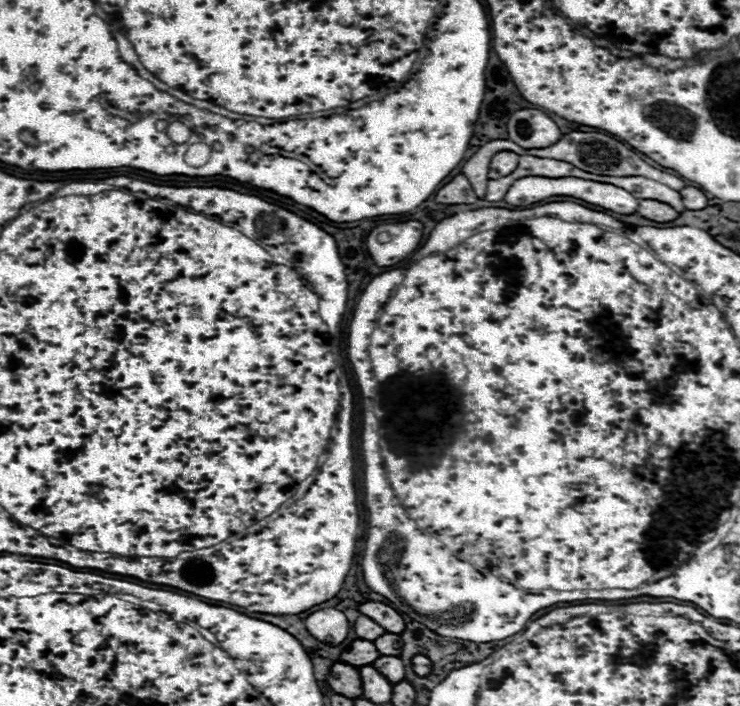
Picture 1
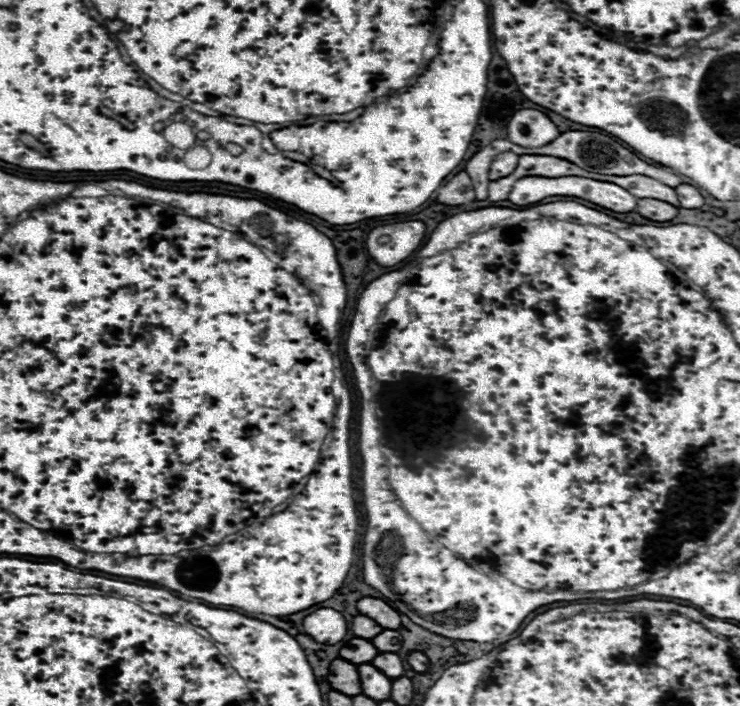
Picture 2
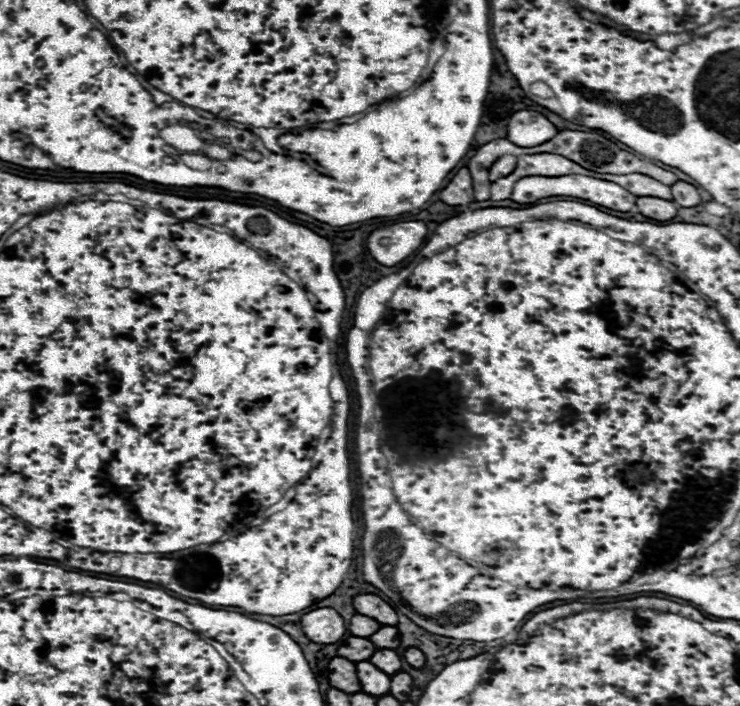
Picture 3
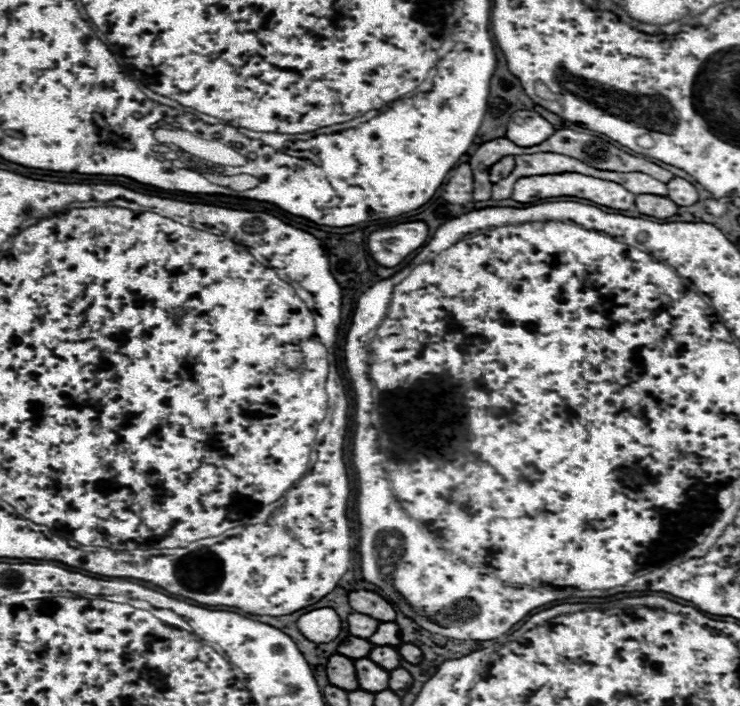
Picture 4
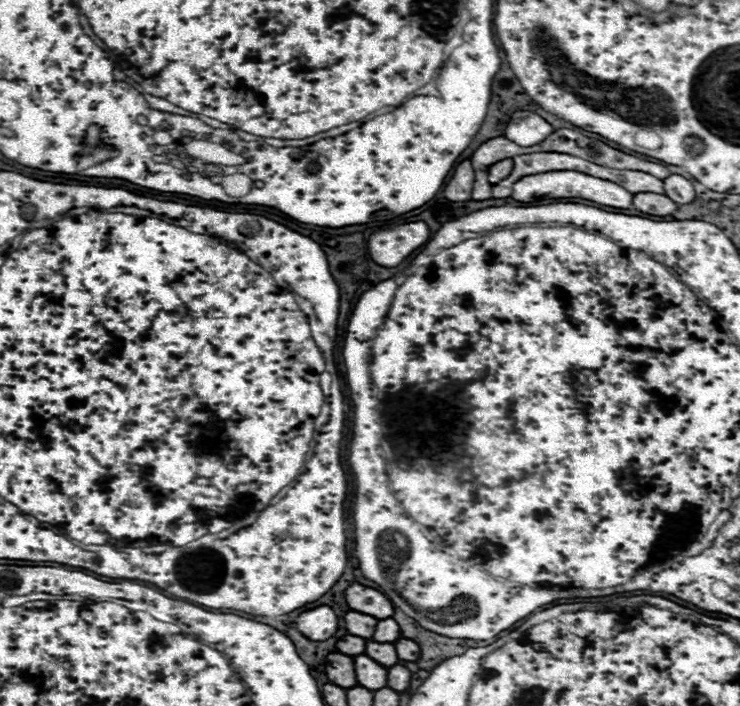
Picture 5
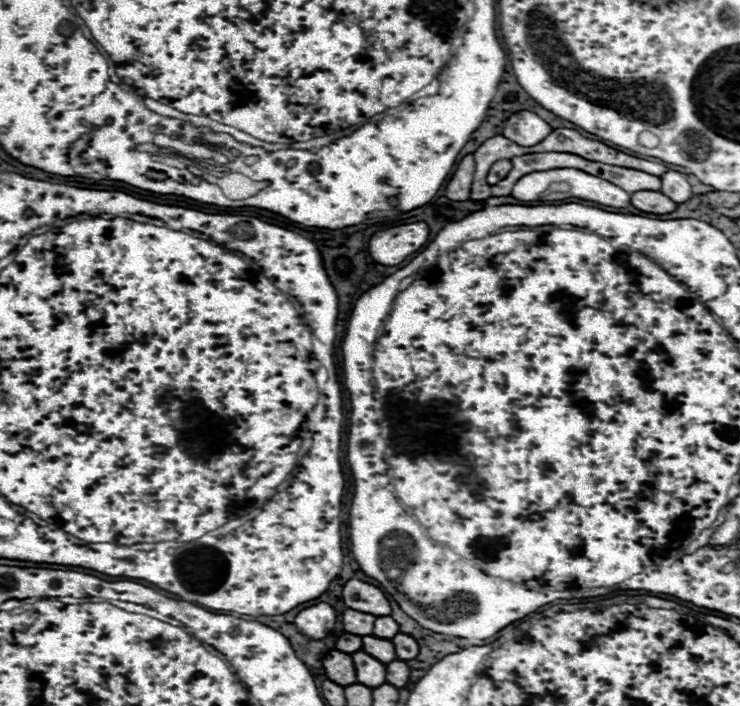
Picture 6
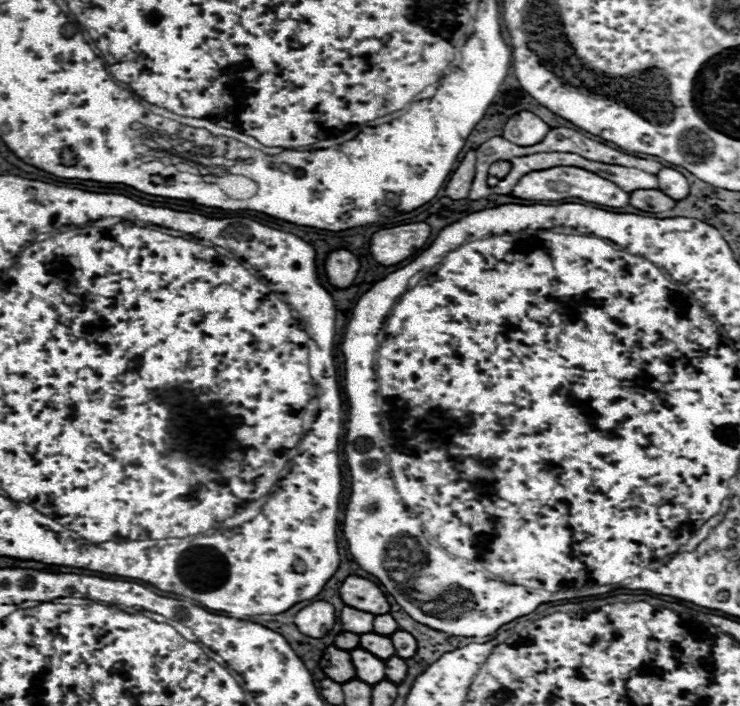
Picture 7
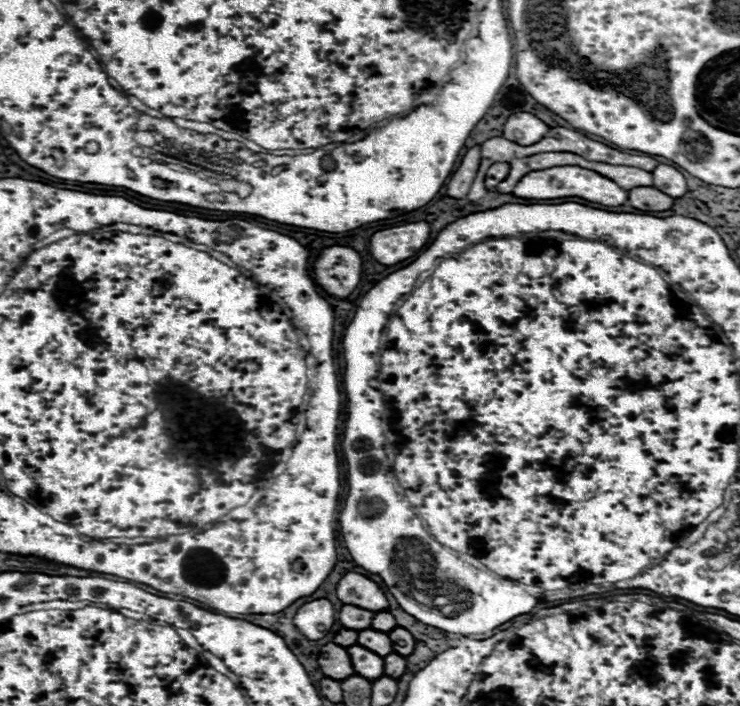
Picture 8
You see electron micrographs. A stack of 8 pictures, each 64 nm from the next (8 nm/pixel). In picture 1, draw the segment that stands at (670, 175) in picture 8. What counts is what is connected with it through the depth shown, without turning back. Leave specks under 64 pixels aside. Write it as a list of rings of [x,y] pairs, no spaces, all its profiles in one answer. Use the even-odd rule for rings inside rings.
[[[686,186],[682,192],[680,192],[680,196],[682,196],[682,200],[684,200],[684,206],[688,208],[688,210],[700,210],[700,208],[706,208],[708,206],[708,198],[706,198],[706,194],[702,192],[702,190],[698,190],[698,188],[694,188],[694,186]]]

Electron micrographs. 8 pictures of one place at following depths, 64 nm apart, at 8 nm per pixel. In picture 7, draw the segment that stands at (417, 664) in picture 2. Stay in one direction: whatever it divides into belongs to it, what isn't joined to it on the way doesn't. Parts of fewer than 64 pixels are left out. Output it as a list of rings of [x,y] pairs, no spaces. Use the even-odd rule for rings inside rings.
[[[394,632],[390,636],[390,640],[394,642],[394,650],[396,650],[396,656],[398,658],[412,658],[418,650],[416,646],[416,640],[412,636],[408,636],[408,632]]]

